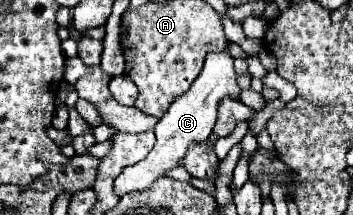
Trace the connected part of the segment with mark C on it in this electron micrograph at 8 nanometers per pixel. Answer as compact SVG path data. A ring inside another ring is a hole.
M228 44L222 52L218 52L218 54L210 52L206 56L204 68L202 68L200 76L192 82L190 90L186 94L182 94L180 98L176 98L176 102L172 102L168 112L156 124L156 128L154 128L154 134L156 134L154 148L148 152L148 156L144 160L140 160L132 166L126 166L118 174L118 178L114 180L114 194L118 198L122 198L128 192L148 190L158 178L166 176L168 170L178 168L180 160L186 156L188 148L192 144L204 142L212 134L212 128L214 128L216 118L218 118L218 106L226 96L230 96L234 100L240 100L240 88L236 84L236 72L234 72L234 58L230 56Z

